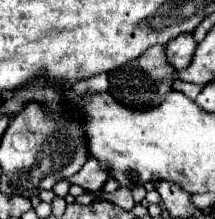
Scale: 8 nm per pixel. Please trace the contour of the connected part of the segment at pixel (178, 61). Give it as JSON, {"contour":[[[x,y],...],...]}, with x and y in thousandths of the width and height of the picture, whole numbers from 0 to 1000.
{"contour":[[[842,155],[842,164],[823,164],[814,183],[795,183],[795,192],[767,210],[786,292],[795,292],[823,329],[842,329],[860,301],[888,292],[888,265],[898,265],[907,219],[916,219],[916,192],[907,192],[898,155]]]}

